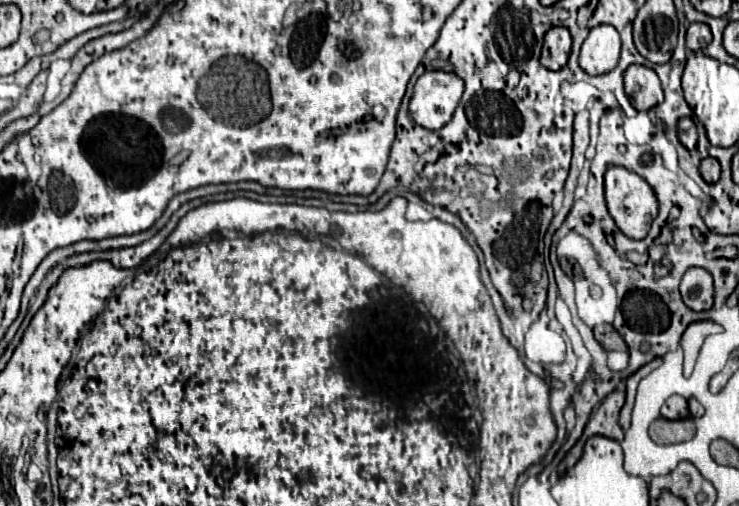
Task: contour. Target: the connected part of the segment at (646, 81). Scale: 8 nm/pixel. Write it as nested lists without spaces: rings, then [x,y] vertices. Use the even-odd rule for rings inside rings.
[[[636,64],[630,66],[624,72],[624,88],[626,88],[626,94],[632,98],[632,104],[636,110],[646,112],[664,100],[660,78],[656,76],[654,70],[646,66],[636,66]]]

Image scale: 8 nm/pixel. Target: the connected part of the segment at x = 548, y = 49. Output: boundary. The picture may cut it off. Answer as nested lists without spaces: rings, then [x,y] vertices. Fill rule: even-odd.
[[[556,26],[548,30],[542,46],[542,58],[540,58],[542,66],[548,70],[564,68],[570,56],[570,46],[572,46],[572,38],[566,28]]]

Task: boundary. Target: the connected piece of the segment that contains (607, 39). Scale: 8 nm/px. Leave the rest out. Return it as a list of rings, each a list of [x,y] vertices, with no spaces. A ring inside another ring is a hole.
[[[596,26],[580,50],[580,66],[590,76],[606,74],[616,68],[620,58],[620,36],[614,26]]]

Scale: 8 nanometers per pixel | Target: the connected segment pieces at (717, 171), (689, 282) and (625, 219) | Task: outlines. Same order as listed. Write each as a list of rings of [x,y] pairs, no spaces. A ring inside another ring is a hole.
[[[708,156],[700,163],[700,174],[708,184],[718,182],[721,174],[721,167],[717,159]]]
[[[688,268],[680,284],[682,300],[692,310],[710,310],[714,298],[712,276],[704,268]]]
[[[610,166],[604,174],[604,192],[606,192],[608,212],[614,218],[616,226],[628,238],[634,238],[634,240],[644,238],[650,230],[652,220],[658,216],[658,200],[656,200],[652,188],[648,186],[648,182],[622,166]]]

